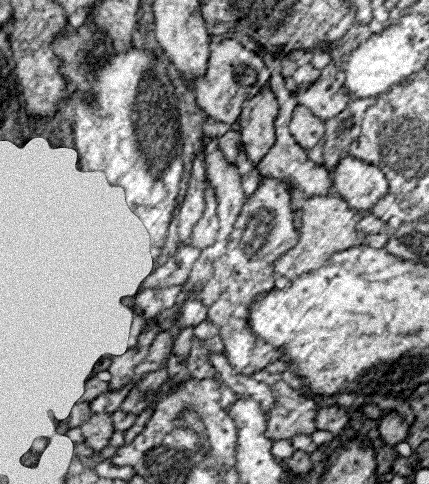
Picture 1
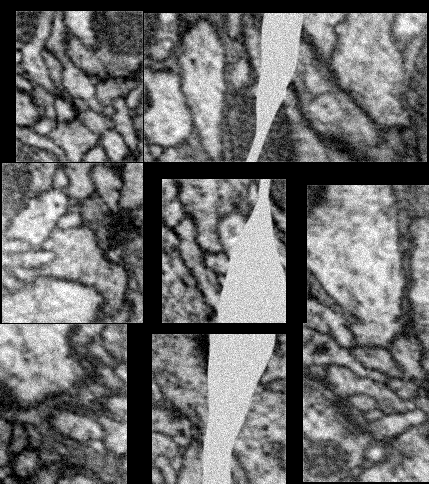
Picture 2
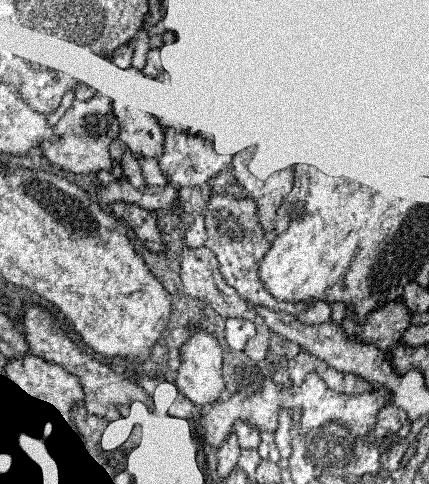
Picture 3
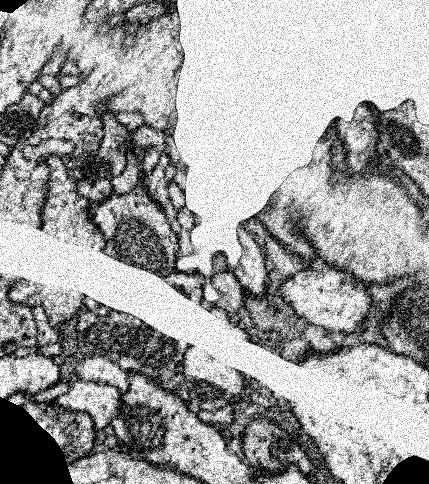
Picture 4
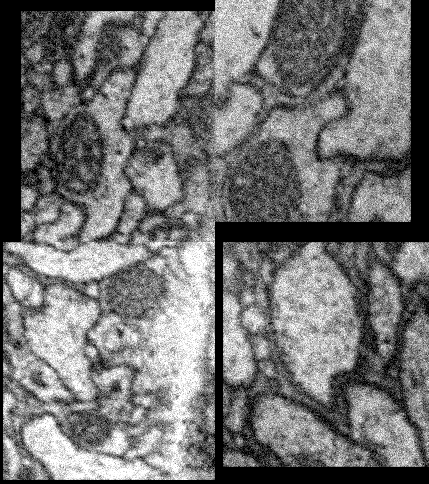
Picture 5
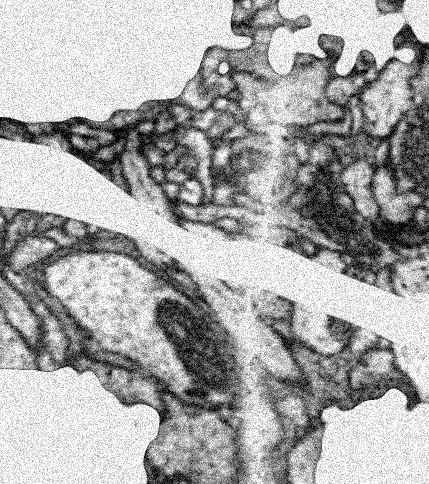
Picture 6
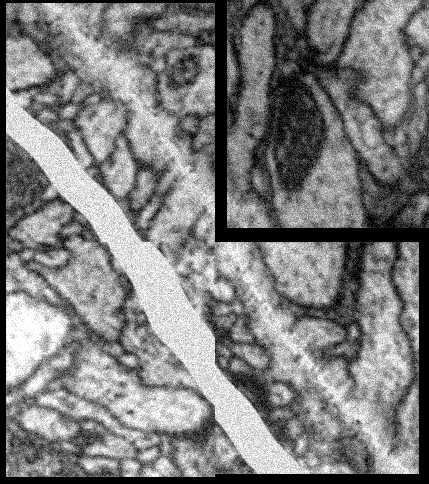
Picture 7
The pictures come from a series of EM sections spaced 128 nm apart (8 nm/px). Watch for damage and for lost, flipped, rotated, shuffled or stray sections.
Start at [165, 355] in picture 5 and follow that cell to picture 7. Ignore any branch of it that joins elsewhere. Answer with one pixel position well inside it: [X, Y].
[169, 230]

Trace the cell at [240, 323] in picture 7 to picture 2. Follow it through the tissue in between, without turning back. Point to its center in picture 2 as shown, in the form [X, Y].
[310, 348]

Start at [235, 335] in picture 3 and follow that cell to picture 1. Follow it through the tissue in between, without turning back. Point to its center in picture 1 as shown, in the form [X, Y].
[193, 313]

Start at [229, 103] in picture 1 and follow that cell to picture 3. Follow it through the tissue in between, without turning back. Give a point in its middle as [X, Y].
[87, 131]

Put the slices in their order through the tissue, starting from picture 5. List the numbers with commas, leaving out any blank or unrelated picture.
5, 4, 6, 7, 2, 1, 3

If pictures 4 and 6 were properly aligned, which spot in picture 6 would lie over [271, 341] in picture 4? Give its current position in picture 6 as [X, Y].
[300, 345]

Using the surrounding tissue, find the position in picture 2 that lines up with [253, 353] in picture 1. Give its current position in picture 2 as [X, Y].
[180, 367]

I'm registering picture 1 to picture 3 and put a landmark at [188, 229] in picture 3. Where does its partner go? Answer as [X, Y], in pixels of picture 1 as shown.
[223, 206]

